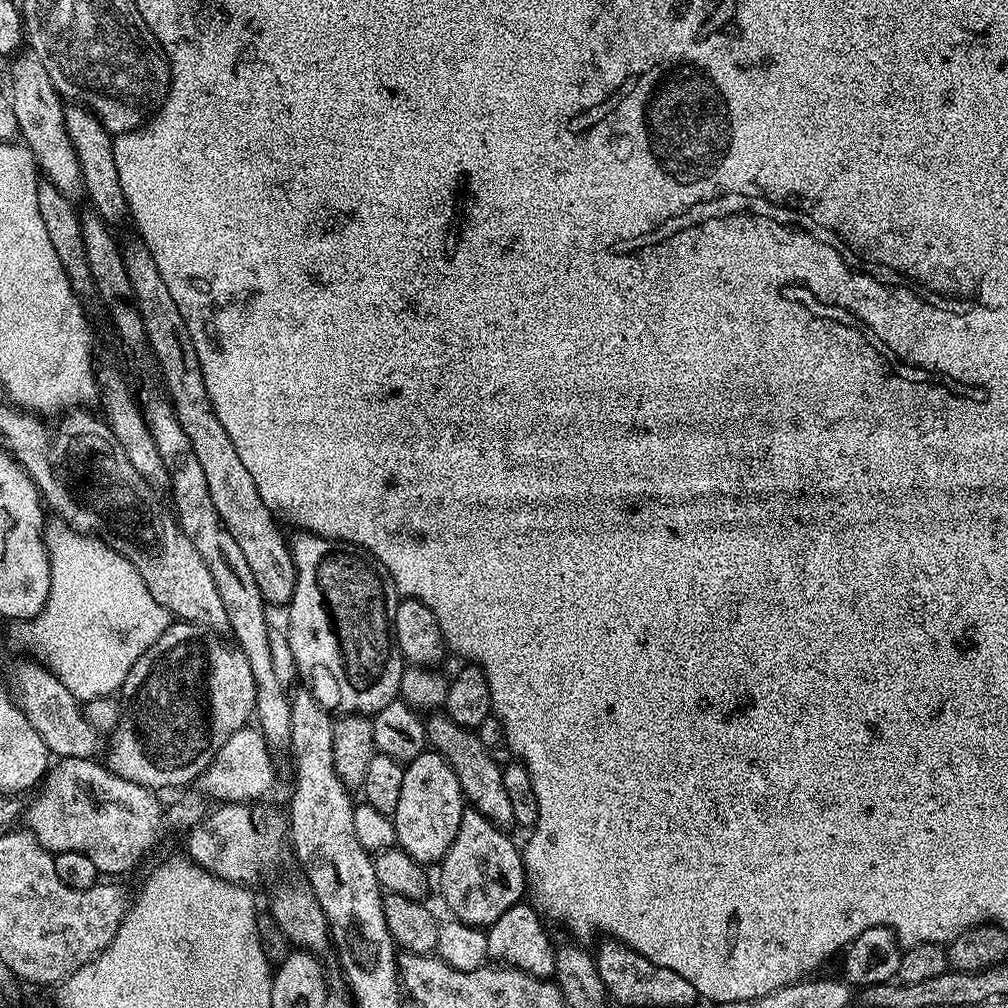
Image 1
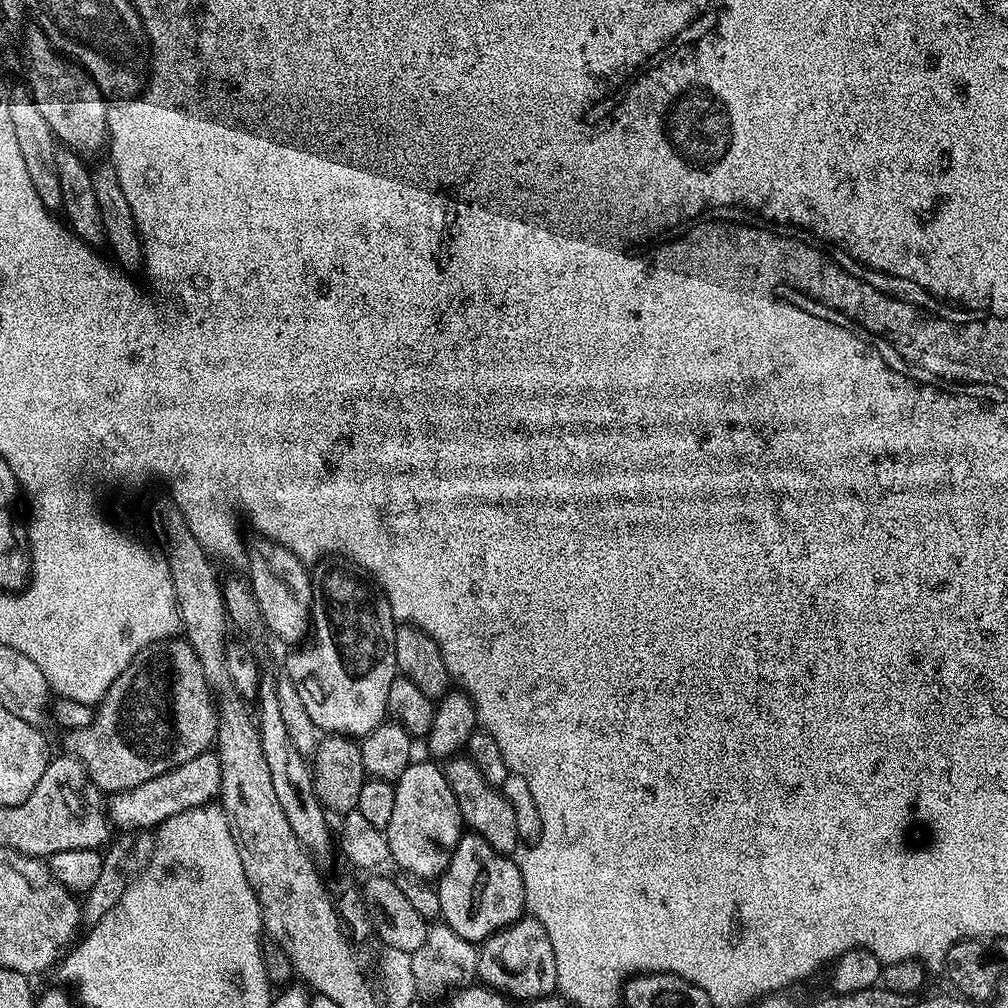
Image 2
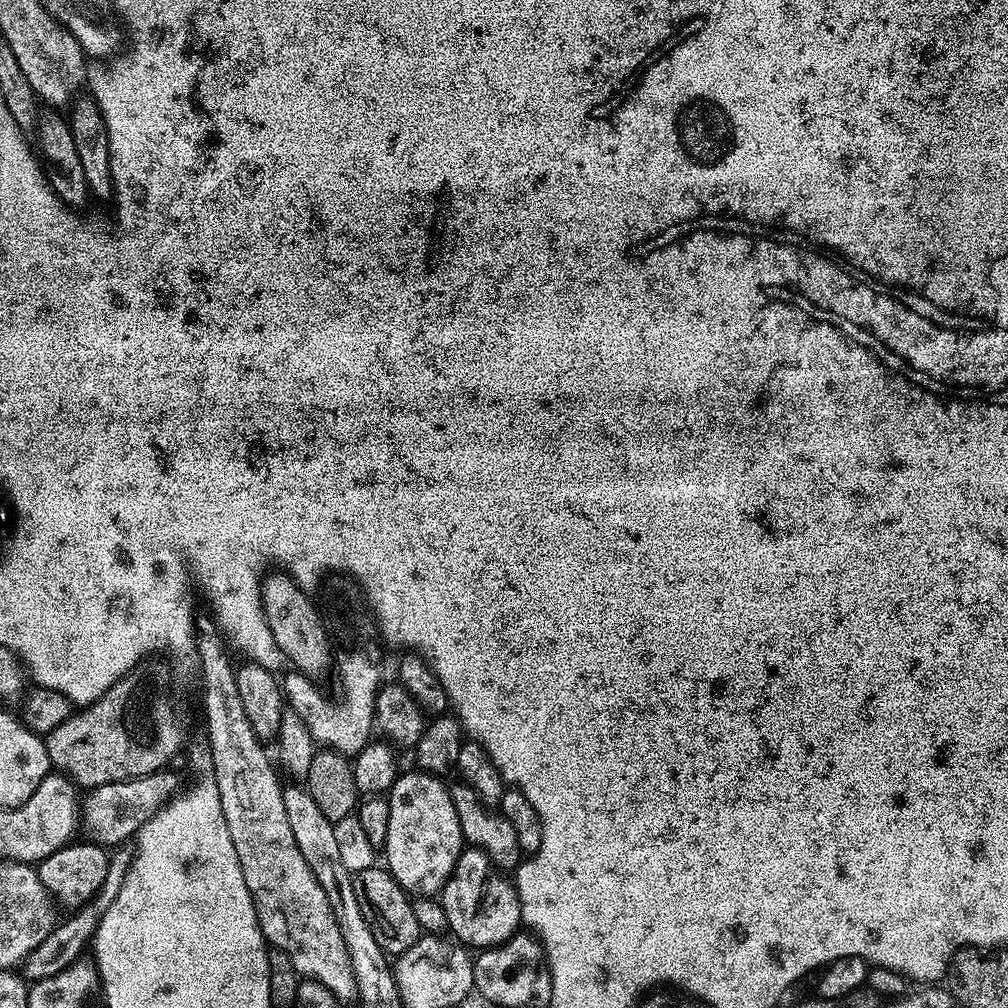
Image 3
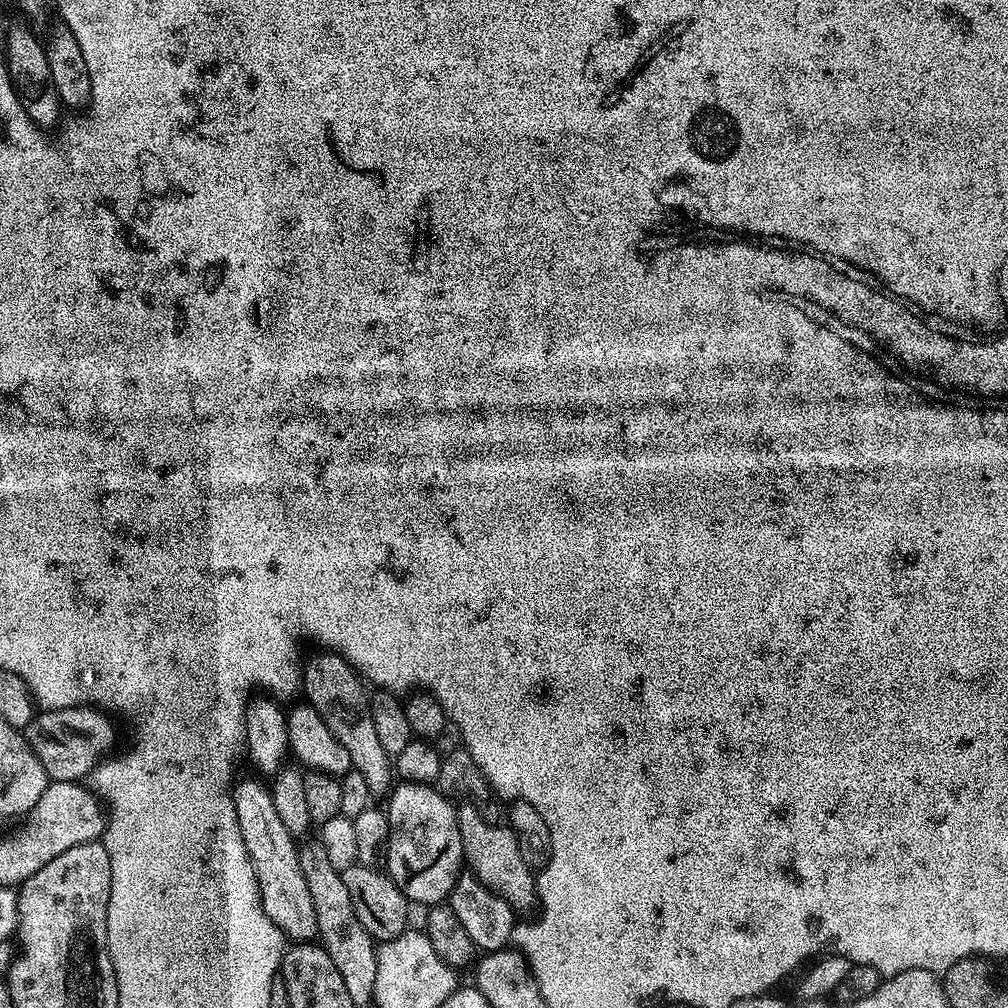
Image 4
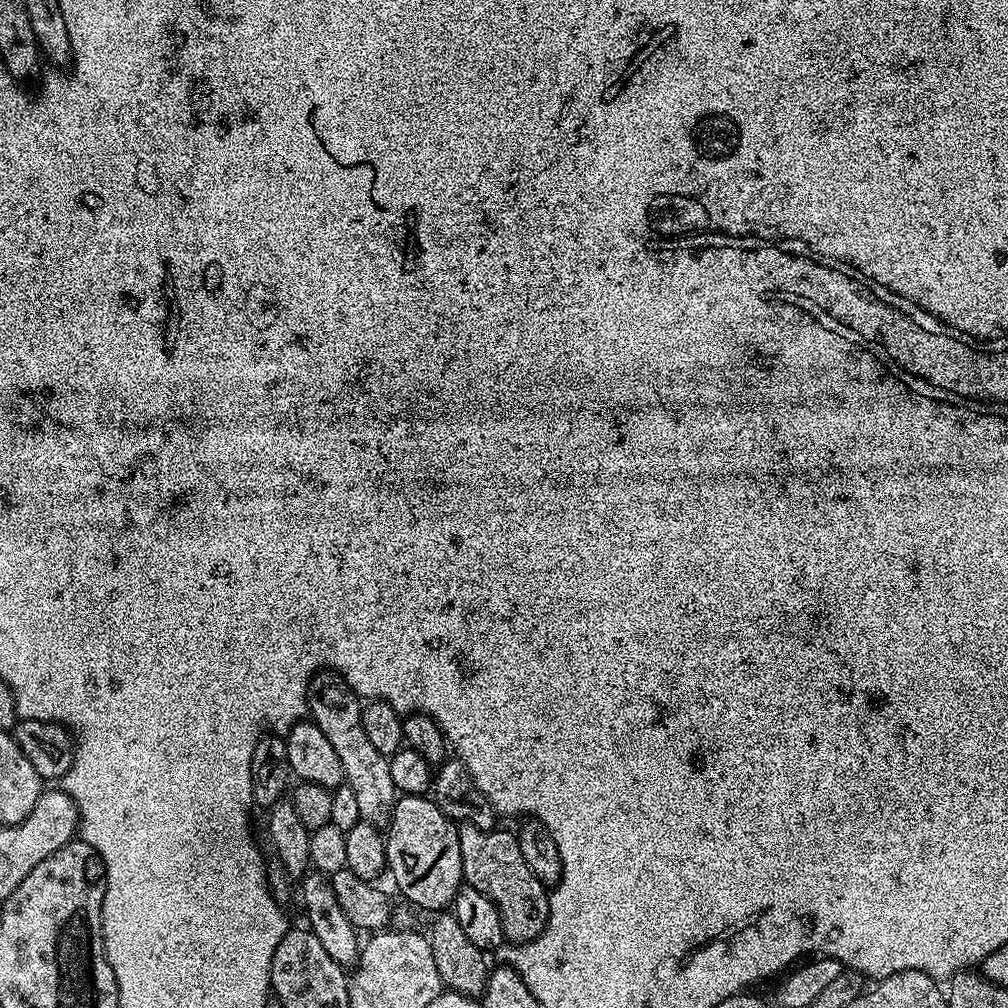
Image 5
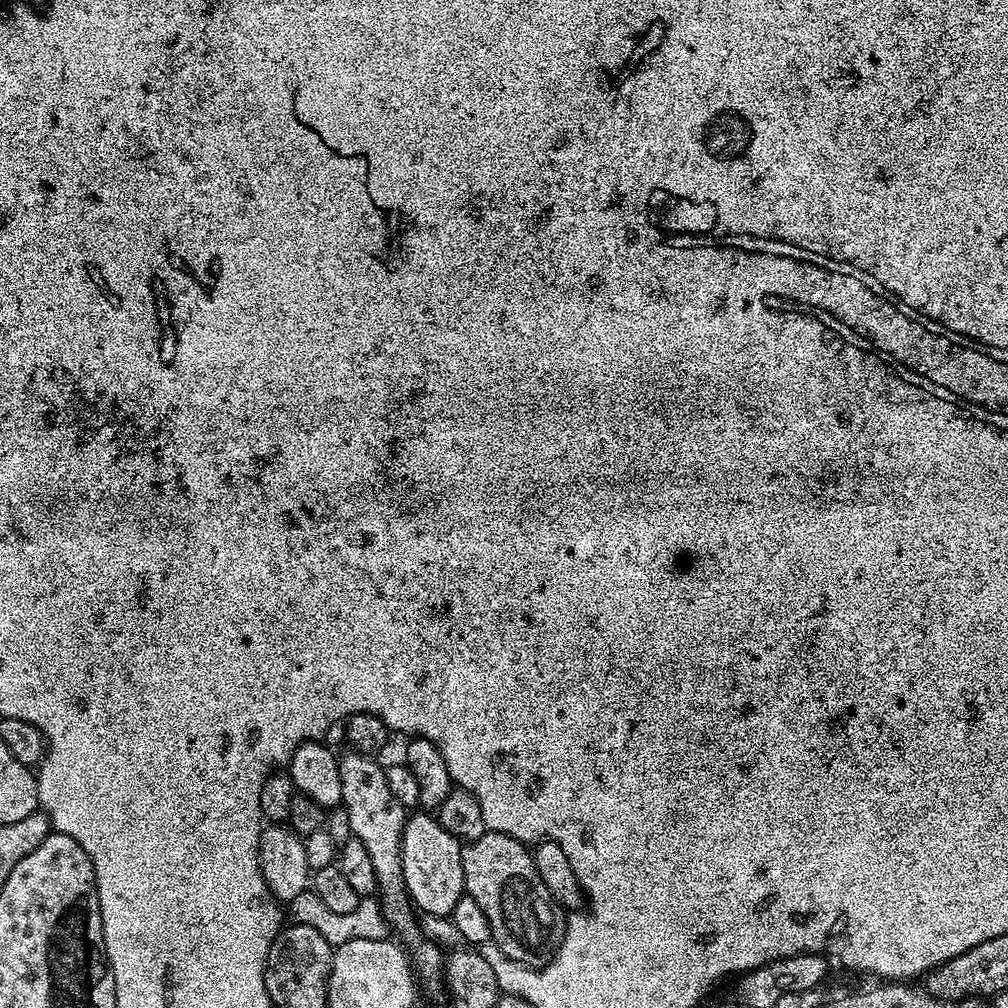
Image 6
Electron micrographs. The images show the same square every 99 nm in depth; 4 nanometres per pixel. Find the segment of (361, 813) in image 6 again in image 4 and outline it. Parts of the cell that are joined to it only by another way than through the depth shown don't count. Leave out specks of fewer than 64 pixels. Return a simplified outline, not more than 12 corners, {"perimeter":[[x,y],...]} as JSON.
{"perimeter":[[331,650],[302,664],[303,699],[350,750],[374,794],[394,764],[370,692]]}

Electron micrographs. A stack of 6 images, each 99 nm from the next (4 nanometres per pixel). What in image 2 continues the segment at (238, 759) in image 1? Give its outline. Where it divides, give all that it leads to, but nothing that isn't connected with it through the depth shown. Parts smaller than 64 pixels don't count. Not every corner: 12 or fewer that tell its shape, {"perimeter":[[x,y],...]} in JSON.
{"perimeter":[[220,758],[182,766],[111,793],[120,830],[152,830],[220,794]]}

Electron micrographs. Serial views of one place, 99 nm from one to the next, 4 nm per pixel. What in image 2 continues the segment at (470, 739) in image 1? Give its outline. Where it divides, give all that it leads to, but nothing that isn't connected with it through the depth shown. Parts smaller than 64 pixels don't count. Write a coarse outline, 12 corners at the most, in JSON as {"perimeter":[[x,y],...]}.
{"perimeter":[[466,754],[442,769],[465,825],[494,850],[522,841],[514,806]]}

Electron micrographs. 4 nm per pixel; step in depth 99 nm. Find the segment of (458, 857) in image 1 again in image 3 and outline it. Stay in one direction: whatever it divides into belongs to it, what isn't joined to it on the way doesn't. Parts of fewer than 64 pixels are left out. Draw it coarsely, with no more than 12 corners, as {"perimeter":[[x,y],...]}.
{"perimeter":[[482,850],[439,893],[447,931],[483,950],[521,927],[516,884]]}

